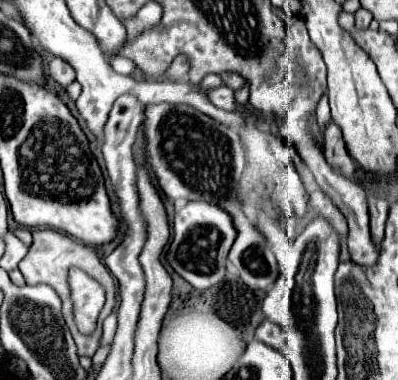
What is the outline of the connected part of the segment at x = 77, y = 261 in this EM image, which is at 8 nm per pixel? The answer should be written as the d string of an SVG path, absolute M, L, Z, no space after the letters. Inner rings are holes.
M34 230L32 232L32 246L28 248L28 254L20 260L18 264L20 272L24 274L24 280L26 284L48 284L56 290L56 294L60 296L62 300L62 314L64 314L64 320L76 340L76 346L78 346L78 356L88 356L92 358L94 352L98 350L98 340L102 336L102 322L104 318L112 312L114 304L116 304L116 284L114 284L114 276L108 272L108 268L100 262L96 250L92 246L86 246L86 244L80 244L78 240L70 238L70 236L64 236L60 232L54 232L54 230ZM70 268L80 268L84 272L88 272L88 276L92 276L106 292L106 304L98 316L98 324L96 324L96 330L88 336L84 336L78 328L76 328L76 322L72 320L72 298L70 298L70 288L68 288L68 270Z

